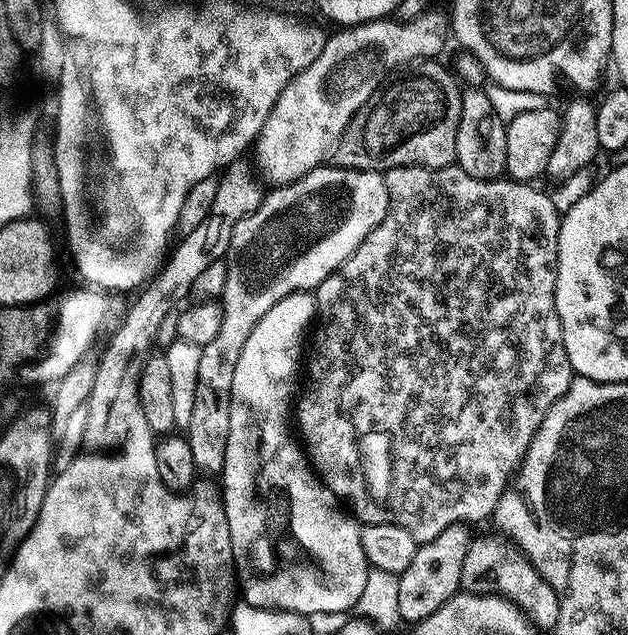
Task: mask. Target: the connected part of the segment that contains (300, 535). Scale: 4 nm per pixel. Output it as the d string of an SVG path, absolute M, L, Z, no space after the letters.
M293 292L280 298L256 322L252 334L248 334L248 342L240 350L240 362L236 362L236 371L232 373L232 419L220 473L222 505L228 518L228 534L232 534L234 570L241 599L252 606L279 608L282 612L299 612L309 617L316 611L349 613L364 592L371 569L361 545L359 521L343 507L338 495L318 479L291 428L294 383L297 380L299 383L300 361L304 356L302 339L305 336L307 339L315 320L315 293Z

